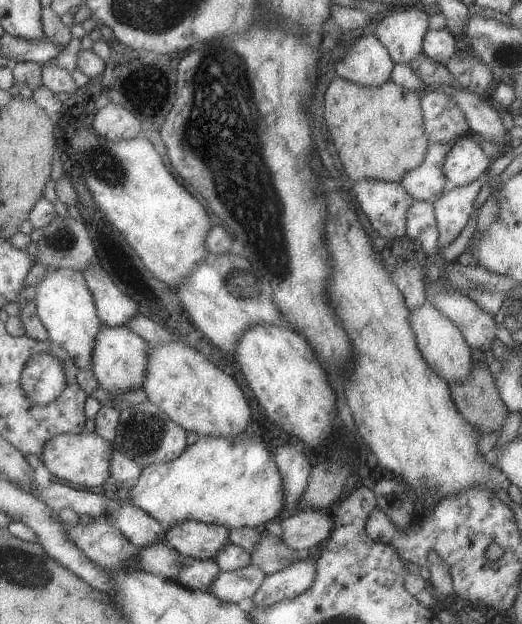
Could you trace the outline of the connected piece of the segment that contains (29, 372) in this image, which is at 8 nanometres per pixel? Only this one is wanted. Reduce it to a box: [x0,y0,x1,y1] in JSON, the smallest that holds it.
[20,354,65,405]

